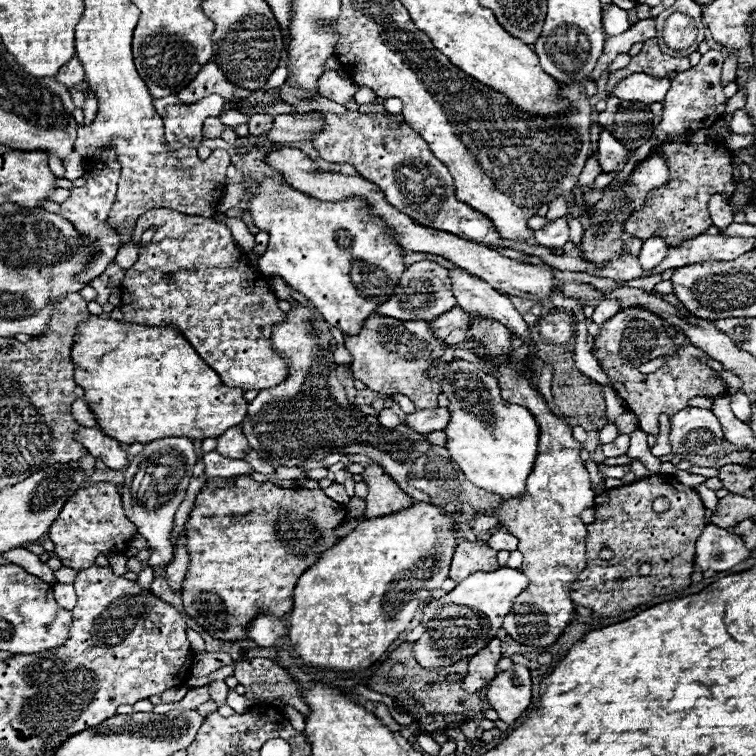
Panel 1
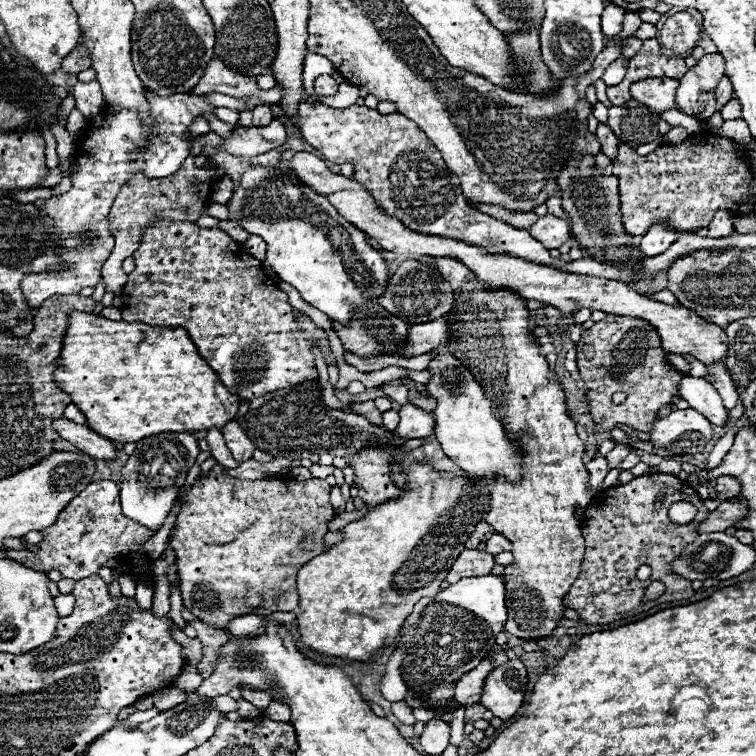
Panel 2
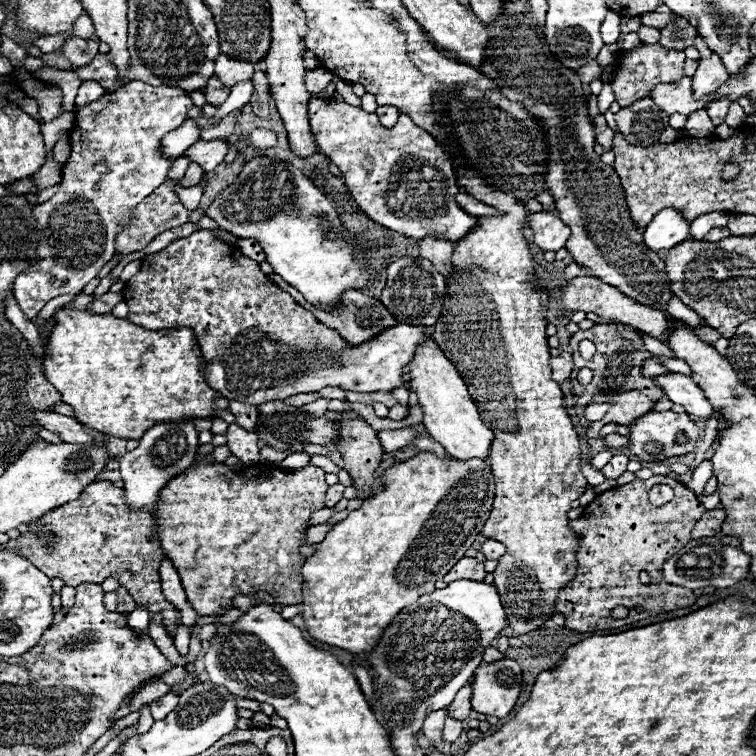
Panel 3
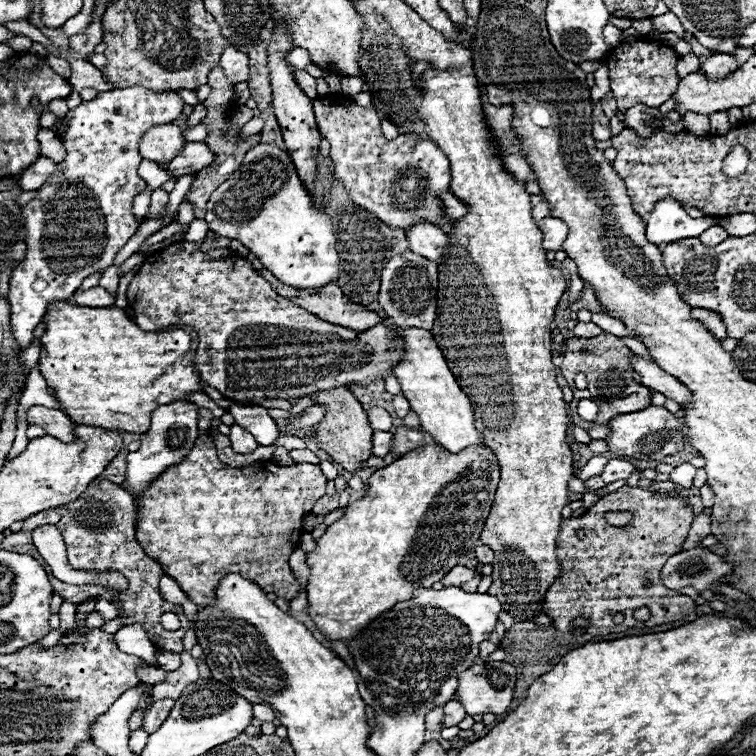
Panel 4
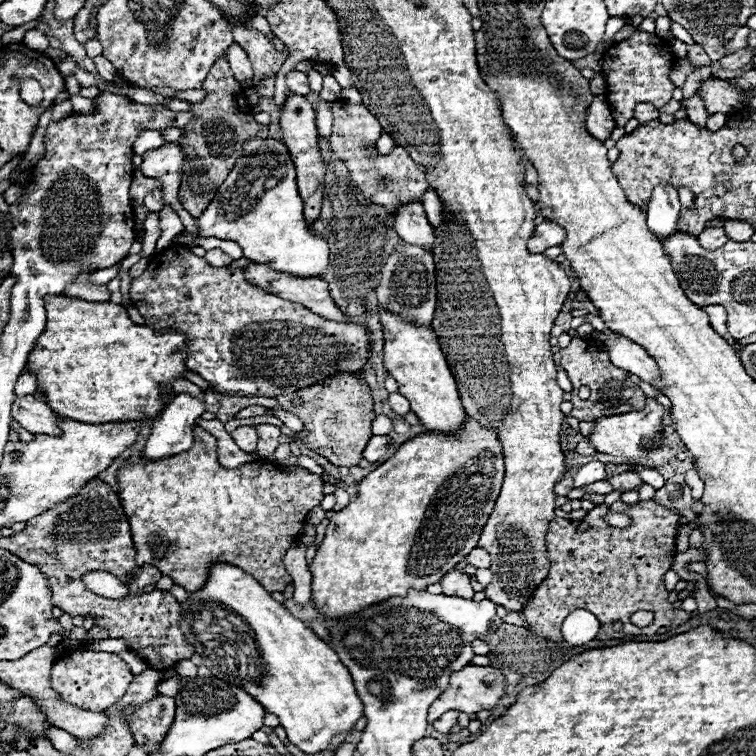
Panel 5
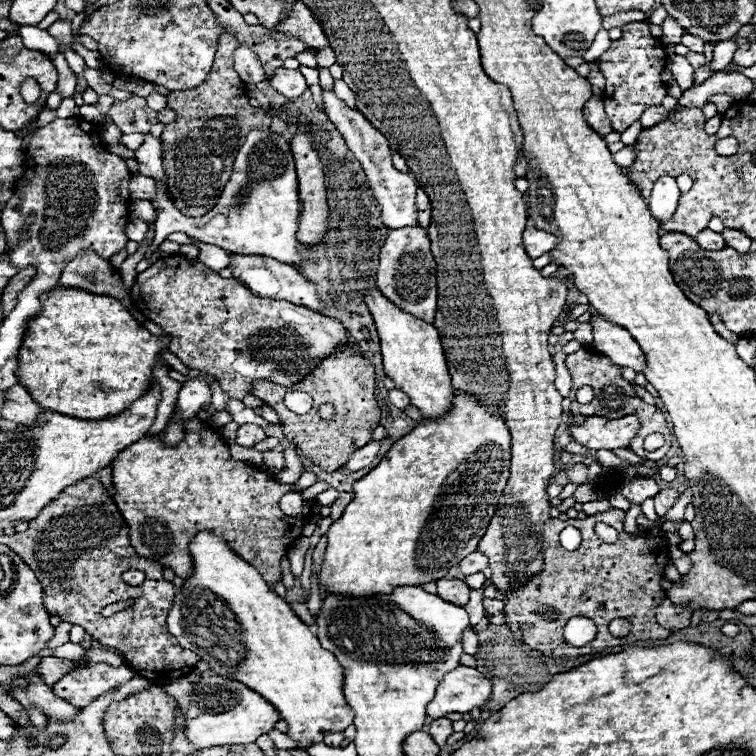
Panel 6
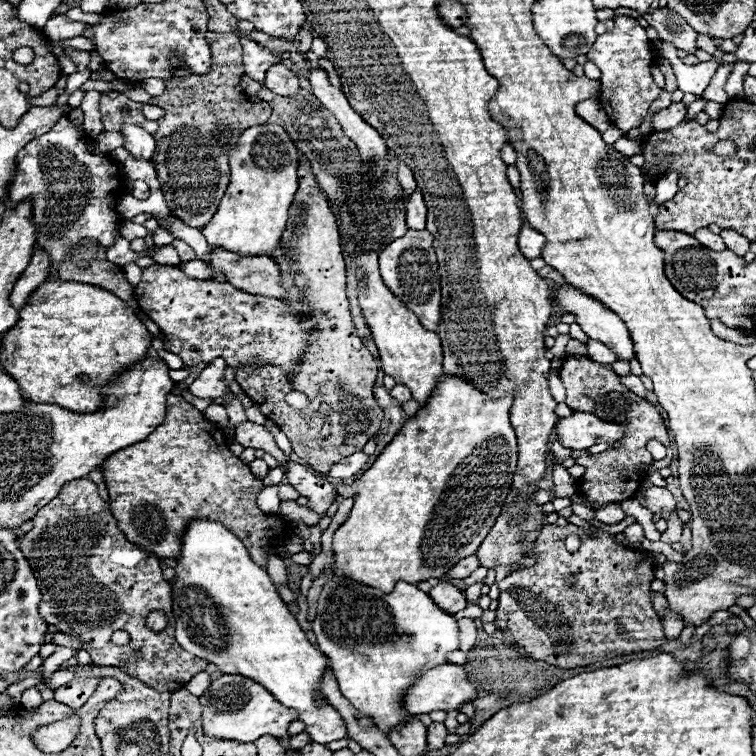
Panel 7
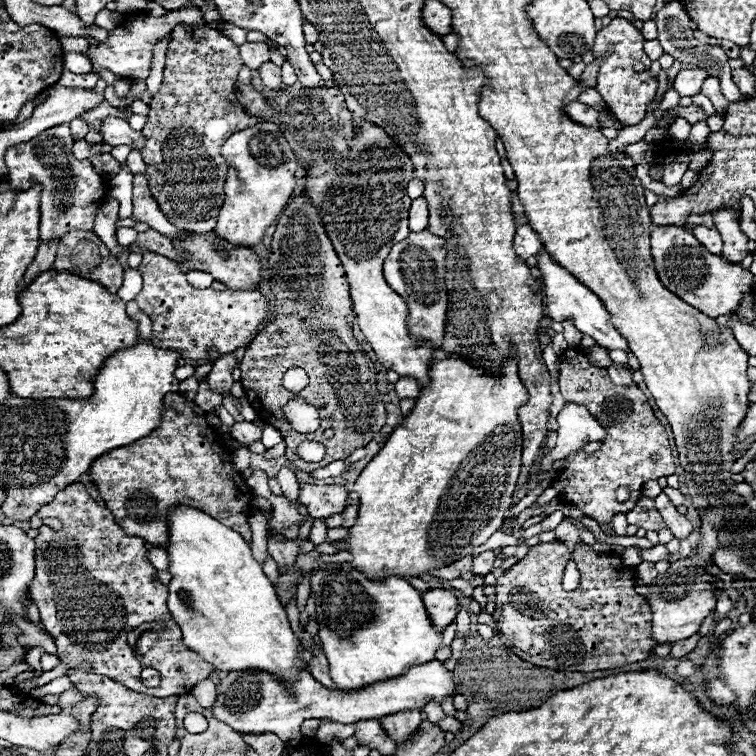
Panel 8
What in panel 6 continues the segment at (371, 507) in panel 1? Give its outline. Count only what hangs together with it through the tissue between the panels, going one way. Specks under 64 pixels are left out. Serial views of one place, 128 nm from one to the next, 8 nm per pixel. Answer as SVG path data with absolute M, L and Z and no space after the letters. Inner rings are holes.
M348 348L348 352L340 352L340 356L328 356L328 360L322 360L312 376L296 384L296 390L312 396L314 404L308 414L296 416L284 406L284 394L288 392L286 388L280 388L278 384L272 384L268 380L258 380L252 386L252 394L262 398L280 414L280 424L284 426L286 440L294 442L304 452L304 456L308 456L316 466L326 472L334 472L344 466L350 460L352 452L372 440L374 428L380 426L380 408L374 398L374 366L362 356L358 348ZM322 404L334 406L332 418L322 420L318 416L318 408Z

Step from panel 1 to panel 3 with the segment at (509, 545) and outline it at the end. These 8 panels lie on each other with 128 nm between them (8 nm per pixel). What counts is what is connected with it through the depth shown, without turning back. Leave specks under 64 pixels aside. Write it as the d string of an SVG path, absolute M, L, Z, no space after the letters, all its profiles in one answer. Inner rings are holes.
M486 540L482 546L480 546L482 554L486 556L486 560L498 560L500 556L504 556L506 552L506 546L500 544L498 540Z

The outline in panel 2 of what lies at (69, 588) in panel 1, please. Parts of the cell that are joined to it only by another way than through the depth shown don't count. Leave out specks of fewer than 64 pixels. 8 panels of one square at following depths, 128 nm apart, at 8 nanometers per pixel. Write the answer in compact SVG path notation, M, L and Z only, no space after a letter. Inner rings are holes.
M58 594L54 598L54 602L56 602L56 610L60 616L66 616L74 610L74 596L72 594Z

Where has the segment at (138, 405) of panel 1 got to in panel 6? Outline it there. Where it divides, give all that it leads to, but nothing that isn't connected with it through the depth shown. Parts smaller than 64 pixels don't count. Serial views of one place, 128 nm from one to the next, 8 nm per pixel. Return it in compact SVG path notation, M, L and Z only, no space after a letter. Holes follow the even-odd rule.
M56 286L52 292L40 296L40 302L42 312L28 324L16 374L42 408L84 420L104 420L128 410L134 400L144 396L152 384L154 366L162 360L162 350L170 344L170 336L150 334L116 298Z

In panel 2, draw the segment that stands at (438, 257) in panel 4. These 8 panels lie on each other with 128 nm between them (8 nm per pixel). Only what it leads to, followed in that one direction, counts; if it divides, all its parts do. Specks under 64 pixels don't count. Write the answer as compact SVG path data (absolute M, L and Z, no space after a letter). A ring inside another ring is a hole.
M436 258L436 266L438 266L440 274L444 276L444 280L450 282L450 286L452 286L452 290L456 294L460 294L462 284L466 284L466 282L478 282L476 274L470 272L468 268L464 268L464 264L460 264L458 260L452 260L452 258Z

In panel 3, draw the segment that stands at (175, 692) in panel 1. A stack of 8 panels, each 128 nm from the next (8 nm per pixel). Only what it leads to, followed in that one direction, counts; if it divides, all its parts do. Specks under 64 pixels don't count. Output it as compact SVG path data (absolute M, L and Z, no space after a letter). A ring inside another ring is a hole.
M168 692L166 696L154 700L154 702L150 704L150 706L152 706L152 716L154 716L154 720L162 720L168 712L172 712L172 708L176 708L176 704L178 704L178 694L172 694L172 692Z

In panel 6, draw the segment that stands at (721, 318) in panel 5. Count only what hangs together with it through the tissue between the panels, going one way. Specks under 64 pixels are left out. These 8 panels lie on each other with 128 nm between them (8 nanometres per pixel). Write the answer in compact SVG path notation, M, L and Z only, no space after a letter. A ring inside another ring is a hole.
M712 314L712 316L710 316L710 320L712 320L712 326L716 328L716 332L718 332L720 336L733 344L738 343L740 337L733 332L730 332L726 326L720 322L720 316L718 316L718 314Z

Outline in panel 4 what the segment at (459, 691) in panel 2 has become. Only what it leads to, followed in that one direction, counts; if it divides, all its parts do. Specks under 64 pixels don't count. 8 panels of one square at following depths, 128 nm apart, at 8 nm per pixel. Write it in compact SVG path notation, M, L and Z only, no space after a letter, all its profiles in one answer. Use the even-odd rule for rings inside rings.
M450 700L446 706L444 706L444 728L448 728L448 726L456 726L456 724L460 724L462 720L464 720L464 716L466 716L466 710L464 710L464 706L462 706L462 702L458 702L458 700Z

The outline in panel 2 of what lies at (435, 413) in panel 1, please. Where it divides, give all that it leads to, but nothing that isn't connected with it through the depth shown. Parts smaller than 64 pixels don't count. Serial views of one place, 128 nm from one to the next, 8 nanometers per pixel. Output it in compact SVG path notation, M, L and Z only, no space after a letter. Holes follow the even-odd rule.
M404 404L400 408L400 424L394 430L394 434L402 438L428 438L434 434L436 420L432 412L424 412L412 404Z

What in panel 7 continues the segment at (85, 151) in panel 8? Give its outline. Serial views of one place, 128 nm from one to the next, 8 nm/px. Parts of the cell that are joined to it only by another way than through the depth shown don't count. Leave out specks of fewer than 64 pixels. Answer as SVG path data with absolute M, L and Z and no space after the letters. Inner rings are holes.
M102 132L96 138L92 138L92 152L100 152L100 154L108 154L114 148L124 146L124 136L120 132Z

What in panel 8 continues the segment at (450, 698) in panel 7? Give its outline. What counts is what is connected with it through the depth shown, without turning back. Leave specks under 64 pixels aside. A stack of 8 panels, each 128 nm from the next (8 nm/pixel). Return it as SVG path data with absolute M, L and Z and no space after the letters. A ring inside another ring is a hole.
M432 660L432 664L420 664L420 668L408 670L408 676L402 680L384 680L384 684L372 684L372 688L360 692L340 692L330 690L316 682L310 674L300 674L298 684L292 692L284 684L276 684L272 676L256 670L248 672L230 672L218 684L218 696L212 706L212 712L218 720L224 720L238 734L276 734L286 746L296 746L302 740L300 726L308 718L328 718L342 724L352 724L364 718L384 718L388 714L420 710L428 702L444 702L456 694L456 682L450 670L442 662Z

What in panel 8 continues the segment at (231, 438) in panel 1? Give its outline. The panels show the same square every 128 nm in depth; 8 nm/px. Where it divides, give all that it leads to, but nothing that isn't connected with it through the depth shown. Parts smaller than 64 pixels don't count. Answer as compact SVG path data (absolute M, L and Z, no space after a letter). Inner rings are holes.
M246 420L244 422L236 422L232 426L232 438L238 440L238 442L242 442L244 446L250 446L252 442L262 440L262 428L258 428L256 424L246 422ZM284 464L280 468L280 476L278 478L278 484L282 488L282 494L288 498L288 500L296 500L298 498L298 492L300 492L300 486L298 486L298 478L294 474L294 468L290 464Z

